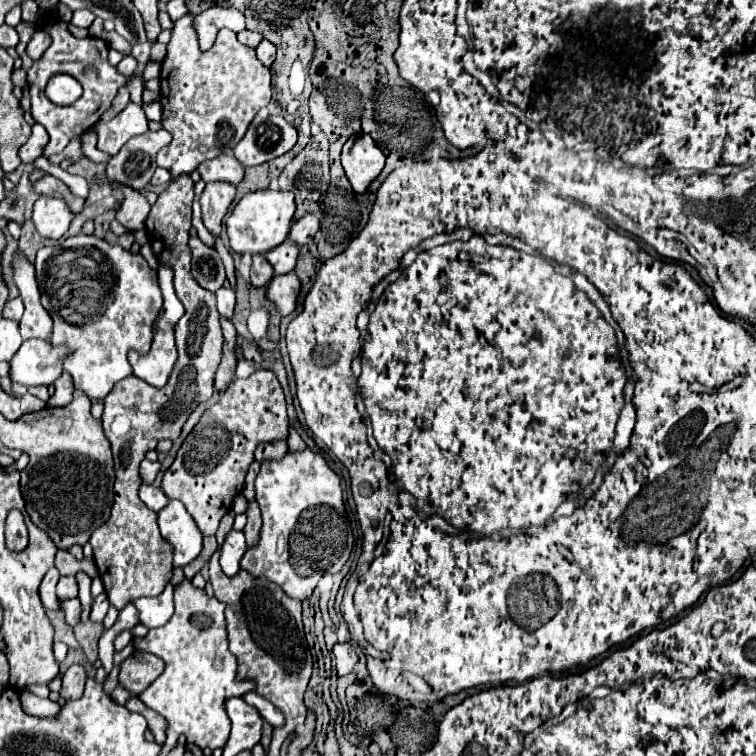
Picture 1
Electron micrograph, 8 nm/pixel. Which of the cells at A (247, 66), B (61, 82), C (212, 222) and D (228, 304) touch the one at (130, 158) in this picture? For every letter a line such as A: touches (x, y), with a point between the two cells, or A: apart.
A: touches (165, 145)
B: apart
C: apart
D: apart

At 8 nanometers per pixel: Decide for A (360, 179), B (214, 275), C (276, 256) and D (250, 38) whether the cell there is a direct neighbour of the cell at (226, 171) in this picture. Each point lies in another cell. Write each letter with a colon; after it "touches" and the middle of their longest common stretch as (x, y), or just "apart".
A: apart
B: apart
C: apart
D: apart

